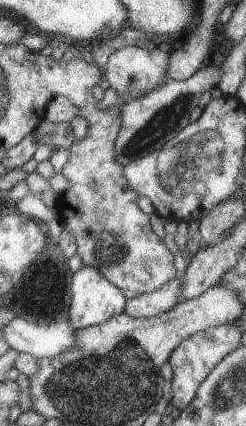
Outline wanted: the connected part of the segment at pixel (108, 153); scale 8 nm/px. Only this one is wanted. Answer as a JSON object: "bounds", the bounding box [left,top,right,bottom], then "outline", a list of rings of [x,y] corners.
{"bounds":[56,103,179,300],"outline":[[[116,103],[106,111],[98,111],[92,105],[76,109],[76,116],[82,117],[88,123],[88,131],[84,135],[84,139],[74,141],[72,147],[68,149],[68,161],[64,163],[60,174],[68,181],[68,188],[58,195],[59,200],[56,201],[58,208],[58,219],[60,224],[74,237],[76,242],[76,252],[82,260],[82,265],[94,267],[98,269],[104,279],[106,279],[114,287],[118,287],[123,293],[124,300],[132,297],[152,292],[158,287],[164,286],[170,279],[179,277],[176,271],[175,260],[170,251],[162,245],[162,241],[152,233],[150,223],[148,223],[148,215],[140,213],[138,205],[136,205],[135,191],[128,187],[126,179],[120,175],[121,165],[115,159],[114,155],[114,139],[118,133],[118,113],[120,104]]]}

